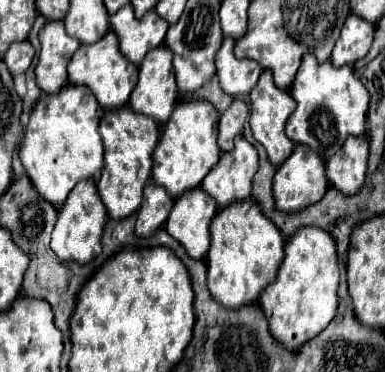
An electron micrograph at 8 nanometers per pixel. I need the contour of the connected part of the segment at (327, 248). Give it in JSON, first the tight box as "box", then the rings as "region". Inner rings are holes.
{"box":[260,226,340,352],"region":[[[316,226],[300,228],[284,248],[286,256],[276,280],[260,294],[260,306],[268,318],[272,336],[288,350],[296,352],[302,344],[320,334],[338,310],[338,282],[340,268],[336,256],[336,242],[330,234]]]}

